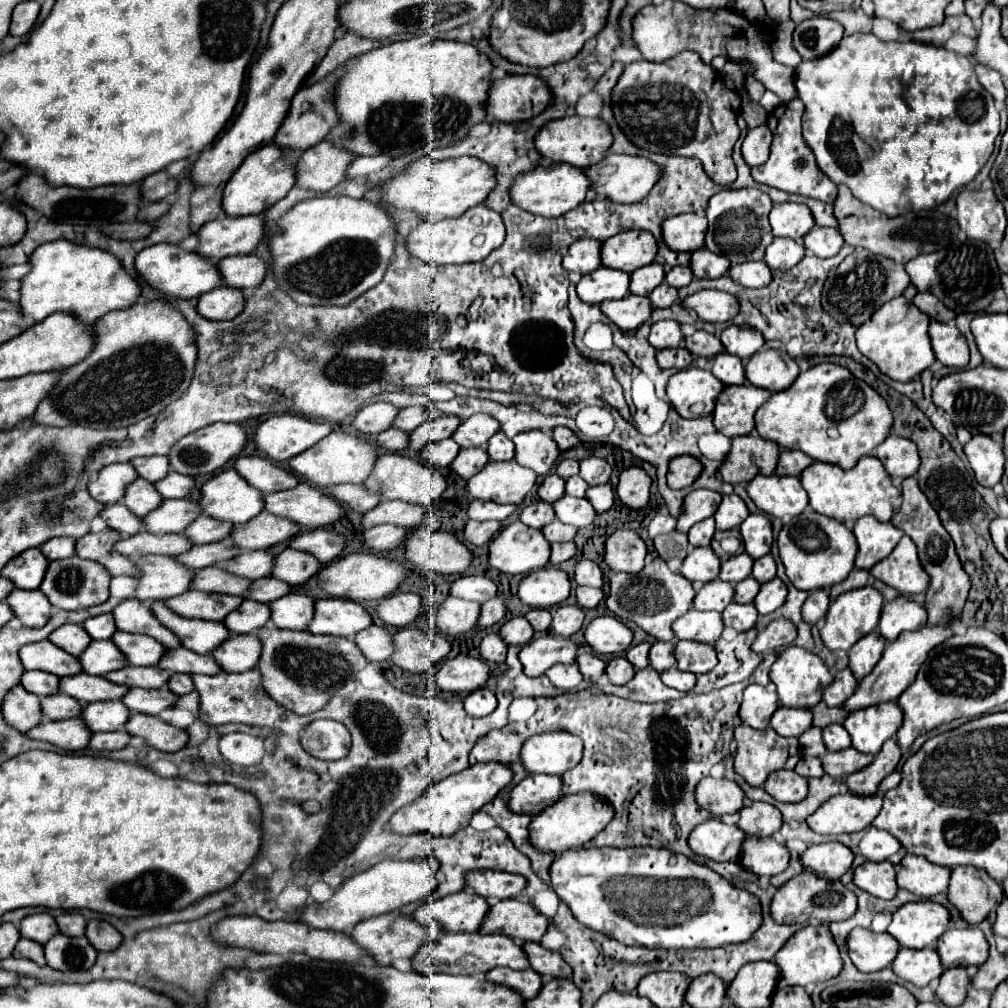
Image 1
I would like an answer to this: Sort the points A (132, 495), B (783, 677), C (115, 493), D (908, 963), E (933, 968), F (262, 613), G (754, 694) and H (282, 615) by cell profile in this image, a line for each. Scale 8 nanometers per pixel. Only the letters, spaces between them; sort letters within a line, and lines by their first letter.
A
B
C
D E
F
G
H

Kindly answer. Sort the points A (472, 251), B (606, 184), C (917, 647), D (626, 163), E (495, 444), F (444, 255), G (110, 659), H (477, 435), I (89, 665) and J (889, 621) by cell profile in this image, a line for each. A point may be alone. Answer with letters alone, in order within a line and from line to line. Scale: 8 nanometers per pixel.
A F
B D
C
E
G I
H
J

